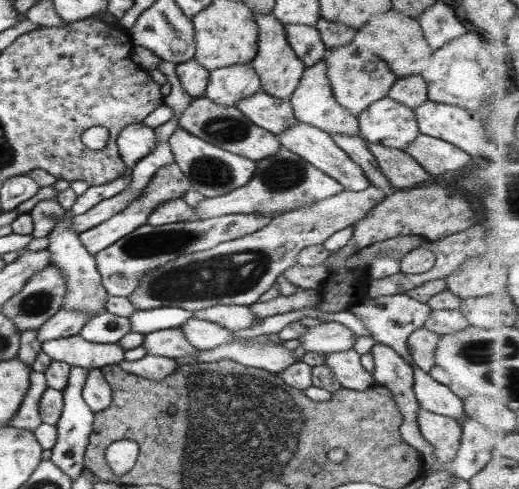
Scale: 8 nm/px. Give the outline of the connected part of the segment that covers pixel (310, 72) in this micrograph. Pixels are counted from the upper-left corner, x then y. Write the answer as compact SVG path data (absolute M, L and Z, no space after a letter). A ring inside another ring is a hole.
M322 59L303 71L299 84L295 87L294 93L289 100L293 107L294 117L329 134L361 135L357 117L335 100L326 75L326 68L326 62Z

